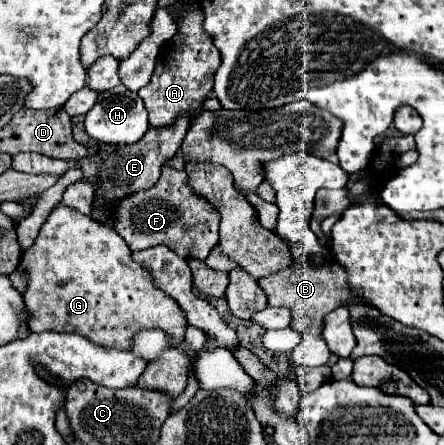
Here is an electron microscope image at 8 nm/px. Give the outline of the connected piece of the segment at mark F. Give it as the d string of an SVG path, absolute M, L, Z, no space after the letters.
M162 167L160 181L146 191L118 203L114 229L128 243L132 251L142 251L156 245L166 245L184 259L206 259L212 247L218 243L220 213L210 201L196 195L188 185L186 171L174 167Z

